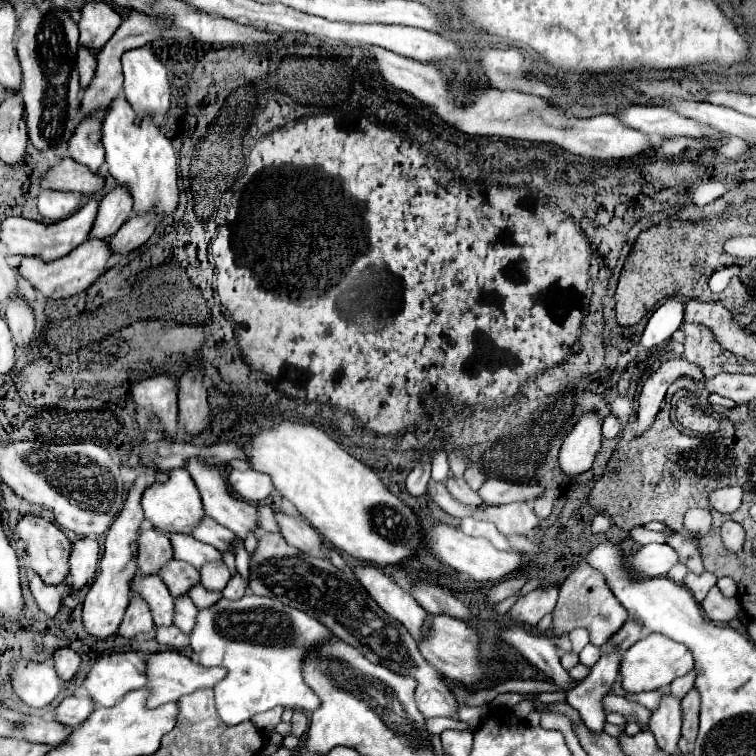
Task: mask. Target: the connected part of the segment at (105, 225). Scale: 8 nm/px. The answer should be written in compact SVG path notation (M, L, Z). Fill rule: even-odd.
M116 185L100 201L98 217L94 221L90 239L92 237L98 237L98 239L112 237L122 227L122 223L132 215L132 209L134 209L134 199L132 199L128 187Z

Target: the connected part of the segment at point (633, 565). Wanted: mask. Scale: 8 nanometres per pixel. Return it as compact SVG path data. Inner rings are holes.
M650 543L650 545L644 545L644 547L640 547L640 551L634 557L628 557L628 569L634 571L636 577L662 577L676 563L678 563L678 553L670 545L666 545L666 543Z

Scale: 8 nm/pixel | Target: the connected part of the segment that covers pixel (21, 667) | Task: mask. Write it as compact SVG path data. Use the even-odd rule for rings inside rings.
M20 661L12 667L12 685L18 697L30 707L50 705L62 689L62 679L46 663Z

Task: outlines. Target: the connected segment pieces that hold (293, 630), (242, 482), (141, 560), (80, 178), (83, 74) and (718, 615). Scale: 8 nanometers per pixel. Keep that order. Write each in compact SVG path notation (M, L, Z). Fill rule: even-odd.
M244 595L240 599L222 597L212 607L200 609L190 633L190 647L200 665L228 669L226 679L214 687L216 707L224 723L238 725L278 705L314 711L318 699L302 681L302 655L328 637L332 637L330 629L304 611L286 607L280 599Z
M232 469L232 473L228 475L228 483L244 501L250 503L264 501L274 491L274 483L270 475L258 473L254 469L246 469L246 471Z
M142 529L138 533L136 545L138 545L136 563L138 563L138 573L142 573L142 575L158 573L158 567L162 567L162 563L166 563L166 559L172 557L170 539L166 533Z
M64 157L58 165L46 171L46 175L40 181L40 187L56 191L78 191L90 195L104 187L104 179L92 173L88 167L76 163L74 159Z
M80 45L76 61L78 61L76 67L78 67L78 73L80 73L80 85L86 87L92 81L94 71L96 71L96 55L94 55L94 51L90 51L90 47Z
M717 586L710 589L701 606L711 621L720 623L732 621L740 611L740 603L736 596L725 597Z

